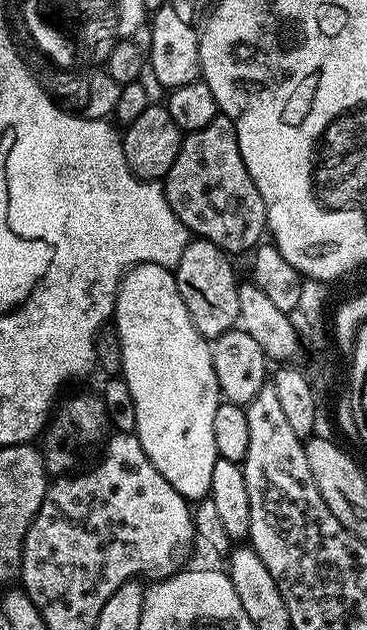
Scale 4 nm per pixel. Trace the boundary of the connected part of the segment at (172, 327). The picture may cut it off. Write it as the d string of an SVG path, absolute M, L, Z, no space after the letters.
M144 261L141 265L133 265L124 274L116 293L114 324L122 347L122 378L134 401L136 438L142 443L150 463L158 467L162 479L166 479L166 483L189 502L196 503L210 494L210 475L214 473L214 463L218 460L214 443L214 411L218 411L222 398L214 375L209 338L203 337L194 327L190 311L186 311L186 303L182 303L182 295L178 295L176 274L174 272L168 277L172 269L164 273L167 267Z

